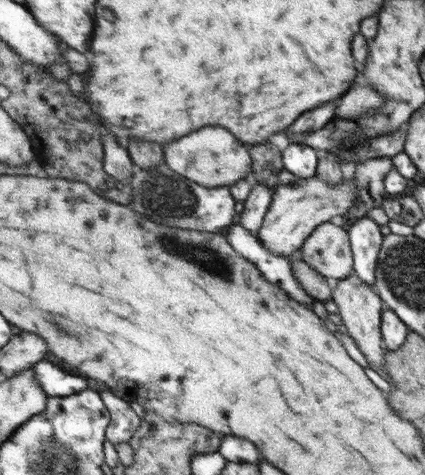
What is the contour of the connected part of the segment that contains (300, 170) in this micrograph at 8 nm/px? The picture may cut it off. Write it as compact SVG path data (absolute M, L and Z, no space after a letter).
M292 143L282 153L282 165L296 178L316 176L319 152L303 143Z

